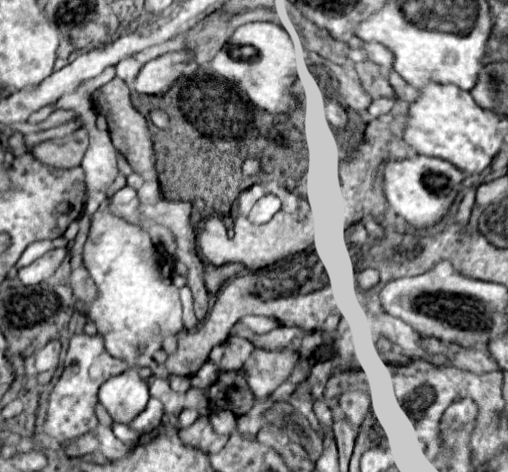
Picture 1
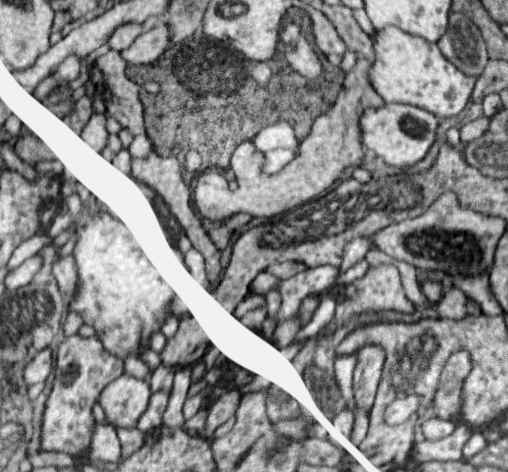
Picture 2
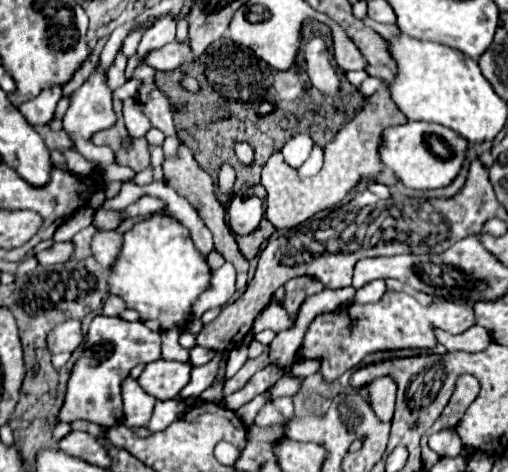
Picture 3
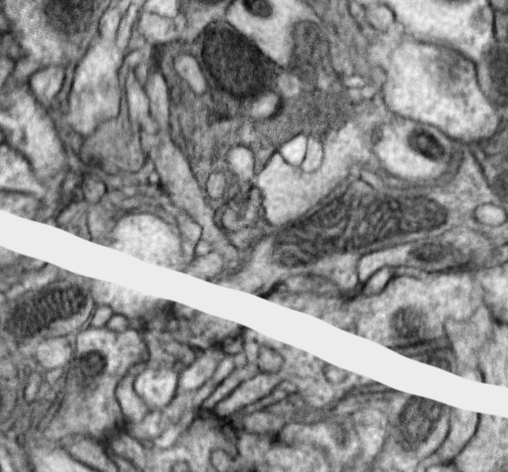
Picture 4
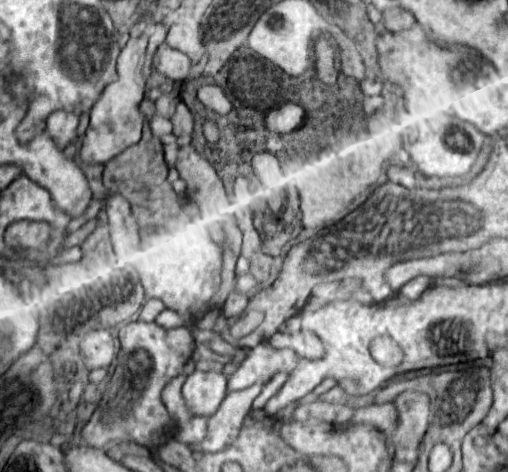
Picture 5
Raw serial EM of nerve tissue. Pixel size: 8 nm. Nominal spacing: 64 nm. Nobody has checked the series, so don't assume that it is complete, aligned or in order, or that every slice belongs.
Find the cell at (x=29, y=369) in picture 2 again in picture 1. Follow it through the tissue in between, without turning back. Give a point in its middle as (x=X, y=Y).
(x=50, y=359)

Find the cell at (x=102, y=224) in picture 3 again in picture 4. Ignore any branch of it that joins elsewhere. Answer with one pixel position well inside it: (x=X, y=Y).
(x=116, y=205)

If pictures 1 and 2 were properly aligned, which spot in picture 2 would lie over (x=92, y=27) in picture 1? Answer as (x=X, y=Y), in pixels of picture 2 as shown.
(x=83, y=0)

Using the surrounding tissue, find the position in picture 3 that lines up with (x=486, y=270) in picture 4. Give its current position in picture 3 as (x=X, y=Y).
(x=487, y=298)

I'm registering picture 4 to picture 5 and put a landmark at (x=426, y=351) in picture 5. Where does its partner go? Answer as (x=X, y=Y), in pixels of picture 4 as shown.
(x=389, y=340)

